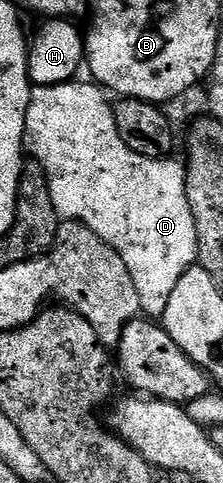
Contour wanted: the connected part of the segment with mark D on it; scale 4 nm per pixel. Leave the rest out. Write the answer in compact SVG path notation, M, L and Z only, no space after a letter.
M70 82L33 88L33 93L27 106L27 114L25 115L25 139L28 151L30 148L33 151L30 152L32 159L43 166L45 177L51 190L51 202L55 206L58 217L61 220L78 220L80 224L85 224L91 230L95 230L95 234L99 234L99 238L103 238L103 242L107 242L107 246L111 246L117 251L119 258L123 258L123 266L127 266L127 270L135 282L135 290L139 290L139 302L141 303L142 313L149 318L164 317L167 310L167 301L171 298L171 290L175 290L175 285L179 283L179 278L183 278L183 274L187 274L187 270L197 264L197 235L195 234L195 218L191 214L191 206L187 202L186 165L182 161L180 164L177 160L165 160L169 158L144 156L142 152L137 152L134 148L130 148L129 143L121 137L119 130L115 126L113 104L111 100L108 100L110 97L96 83L77 83Z

